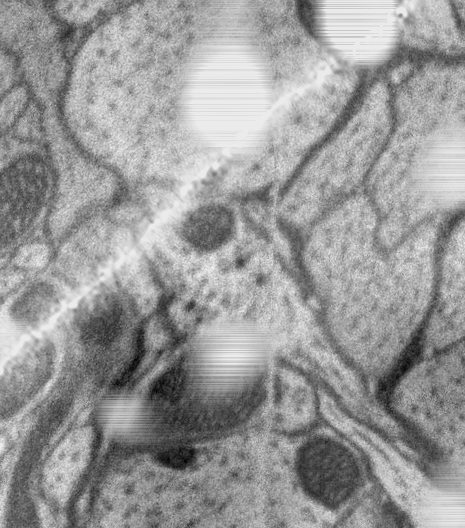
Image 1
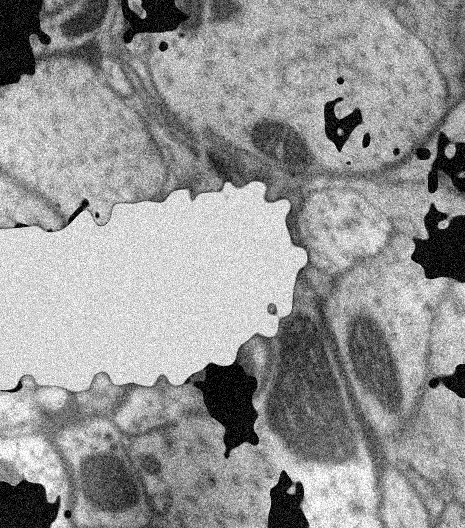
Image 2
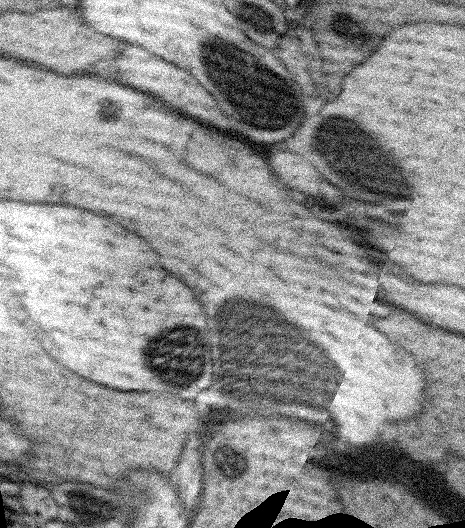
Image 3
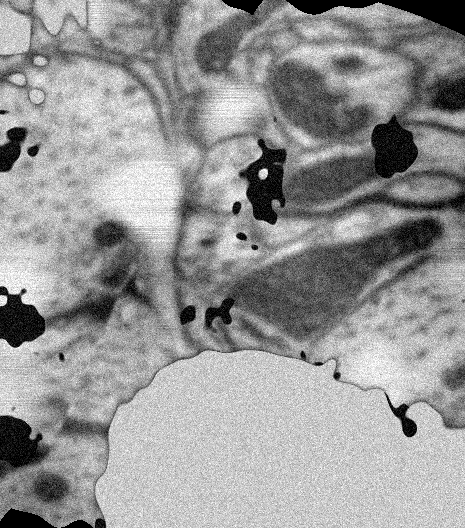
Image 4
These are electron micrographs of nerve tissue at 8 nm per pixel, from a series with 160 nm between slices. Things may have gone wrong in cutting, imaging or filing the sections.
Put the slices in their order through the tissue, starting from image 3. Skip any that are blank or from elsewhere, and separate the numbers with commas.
3, 4, 1, 2

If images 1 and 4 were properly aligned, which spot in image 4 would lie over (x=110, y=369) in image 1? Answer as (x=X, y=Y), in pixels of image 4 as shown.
(x=352, y=193)

